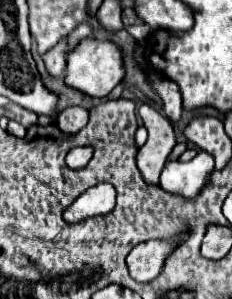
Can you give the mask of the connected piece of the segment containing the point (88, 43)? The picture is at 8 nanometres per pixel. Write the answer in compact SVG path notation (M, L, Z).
M88 36L80 40L70 52L68 52L68 68L66 68L66 84L72 88L94 96L94 98L104 98L110 94L110 90L122 82L126 70L124 70L124 58L122 58L122 48L116 46L112 40L98 40L94 36Z

